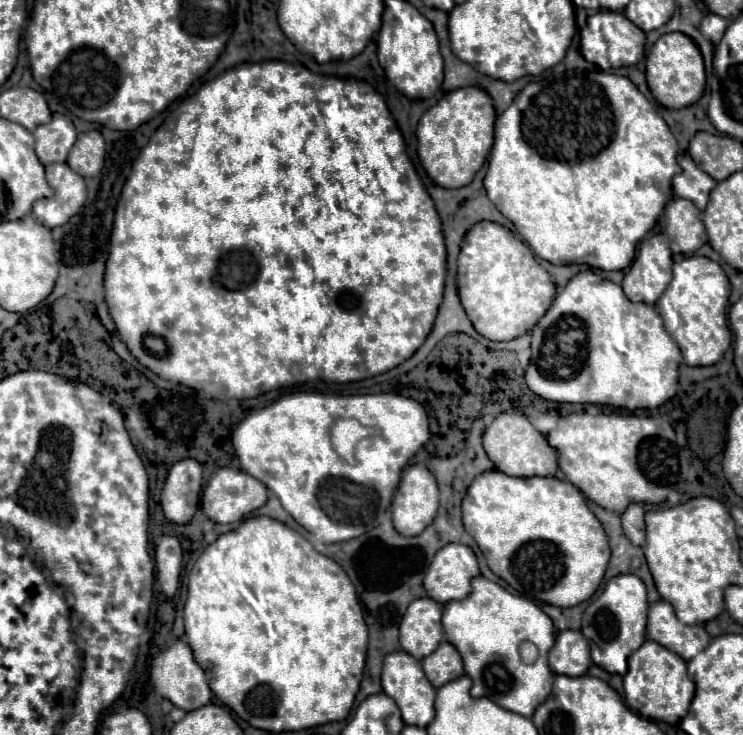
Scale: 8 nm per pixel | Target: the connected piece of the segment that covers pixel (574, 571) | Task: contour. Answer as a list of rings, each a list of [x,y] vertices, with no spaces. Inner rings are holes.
[[[497,469],[485,471],[473,479],[463,497],[463,525],[481,547],[489,569],[527,599],[557,607],[575,607],[587,601],[605,575],[611,557],[605,529],[587,507],[585,495],[557,477],[511,477]]]

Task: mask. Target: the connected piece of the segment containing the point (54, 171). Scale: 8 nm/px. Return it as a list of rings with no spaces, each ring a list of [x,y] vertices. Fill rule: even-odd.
[[[51,163],[45,167],[47,183],[53,187],[55,195],[51,199],[39,199],[33,203],[33,215],[45,227],[65,225],[87,199],[85,179],[75,173],[67,163]]]

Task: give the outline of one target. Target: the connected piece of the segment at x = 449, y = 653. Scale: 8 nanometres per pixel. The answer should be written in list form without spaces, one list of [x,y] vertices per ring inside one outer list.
[[[443,641],[429,657],[421,661],[421,665],[435,689],[443,687],[447,681],[453,681],[455,677],[465,675],[459,651],[449,641]]]

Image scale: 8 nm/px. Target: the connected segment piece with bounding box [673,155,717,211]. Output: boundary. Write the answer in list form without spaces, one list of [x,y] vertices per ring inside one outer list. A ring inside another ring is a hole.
[[[681,155],[677,159],[681,173],[677,173],[673,177],[673,191],[675,195],[693,201],[693,205],[697,209],[705,209],[707,201],[709,201],[709,193],[715,187],[715,179],[711,179],[707,173],[703,173],[689,155]]]

